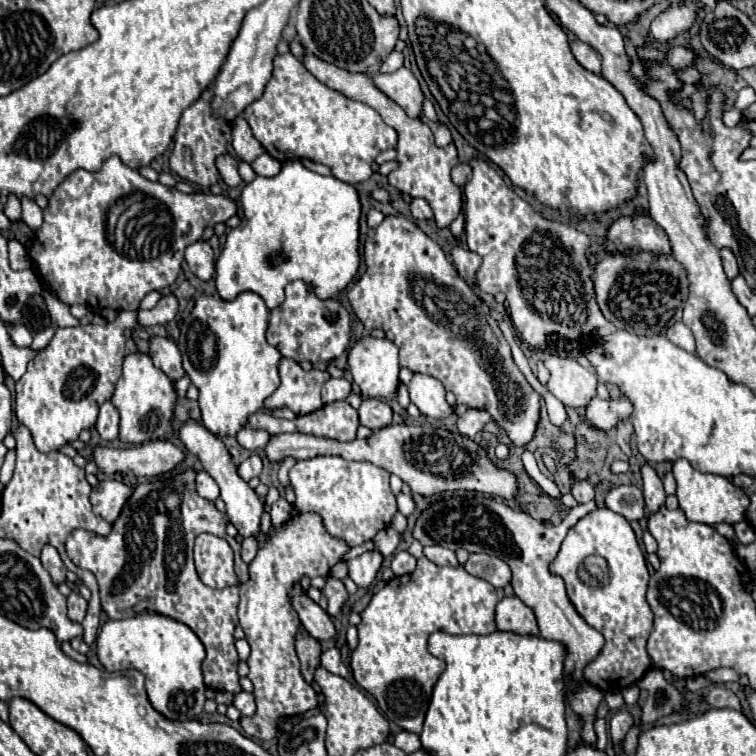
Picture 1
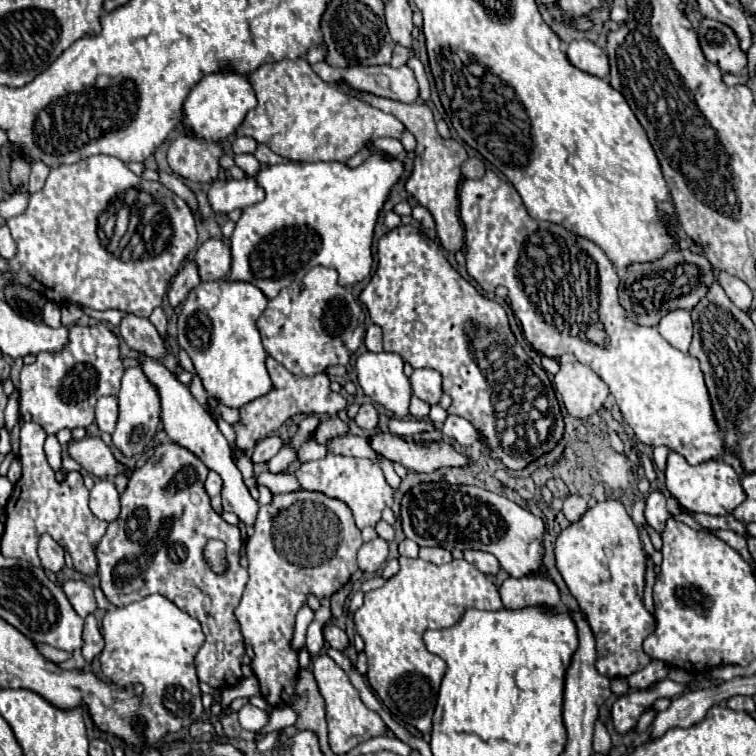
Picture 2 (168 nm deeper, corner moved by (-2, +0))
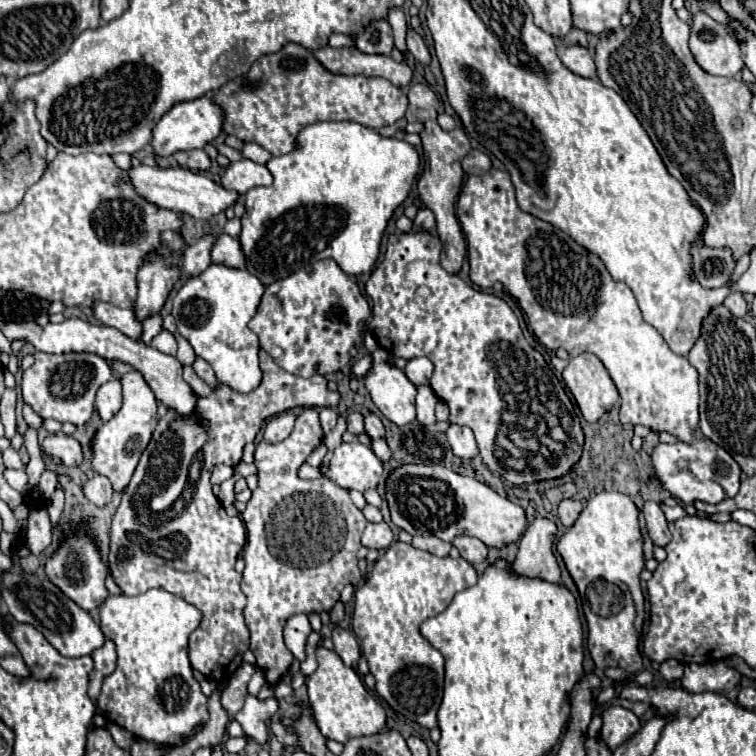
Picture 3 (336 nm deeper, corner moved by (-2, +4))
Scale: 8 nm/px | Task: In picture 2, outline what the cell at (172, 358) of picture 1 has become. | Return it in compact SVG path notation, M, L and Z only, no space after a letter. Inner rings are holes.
M125 314L119 322L119 334L127 342L129 348L133 348L145 356L151 356L155 360L165 356L165 342L147 318L139 318L135 314Z

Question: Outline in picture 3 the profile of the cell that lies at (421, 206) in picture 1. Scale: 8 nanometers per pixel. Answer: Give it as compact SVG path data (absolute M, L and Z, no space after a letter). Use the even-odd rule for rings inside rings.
M421 208L413 220L413 224L421 230L433 230L435 228L435 214L429 208Z

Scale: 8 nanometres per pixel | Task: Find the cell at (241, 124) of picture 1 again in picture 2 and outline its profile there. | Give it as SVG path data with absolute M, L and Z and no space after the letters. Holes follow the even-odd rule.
M237 136L235 138L235 142L233 142L233 152L235 154L245 154L245 152L255 152L255 148L257 148L257 142L253 140L253 138L247 138L247 136Z

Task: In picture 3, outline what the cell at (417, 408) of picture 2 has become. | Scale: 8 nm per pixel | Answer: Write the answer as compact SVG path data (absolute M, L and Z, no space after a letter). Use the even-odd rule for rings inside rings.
M419 386L417 390L417 420L425 426L435 422L435 404L437 404L437 396L429 386Z

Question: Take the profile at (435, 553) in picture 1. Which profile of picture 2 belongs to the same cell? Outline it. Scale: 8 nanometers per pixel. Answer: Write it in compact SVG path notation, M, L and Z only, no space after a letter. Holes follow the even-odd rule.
M421 548L419 558L433 564L445 564L451 562L451 552L447 552L445 548Z

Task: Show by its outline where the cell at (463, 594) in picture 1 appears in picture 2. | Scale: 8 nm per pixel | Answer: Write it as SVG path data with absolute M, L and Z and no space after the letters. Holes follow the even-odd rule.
M399 556L399 572L385 580L385 584L377 590L371 590L365 594L365 602L361 608L353 614L353 630L363 638L365 642L365 654L369 662L367 682L371 690L377 694L377 698L391 710L391 714L405 722L415 726L419 732L429 734L431 732L431 718L437 704L439 686L445 674L445 662L437 654L431 654L421 636L429 628L449 628L459 620L463 614L463 608L501 608L501 598L497 592L497 586L475 566L471 566L465 560L451 560L443 566L435 566L431 562L425 562L421 558L405 558Z

